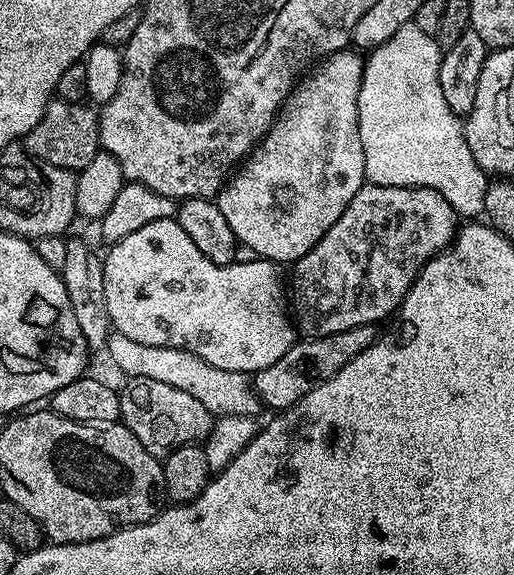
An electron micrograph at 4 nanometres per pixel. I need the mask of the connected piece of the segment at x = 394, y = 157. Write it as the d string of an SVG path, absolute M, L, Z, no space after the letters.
M409 25L398 29L398 33L394 33L394 37L390 37L390 41L386 41L381 47L375 48L369 54L372 56L367 56L364 65L364 76L360 82L360 92L358 93L358 129L362 133L362 153L366 161L364 177L367 182L377 183L378 185L390 185L391 187L429 187L430 189L434 189L438 193L442 193L442 197L446 197L446 201L450 201L450 205L456 211L457 216L472 221L484 215L486 189L488 188L490 179L482 170L478 161L475 160L474 153L471 152L468 138L464 136L465 124L462 122L461 116L455 115L450 109L450 105L446 105L446 97L442 97L442 85L440 84L442 48L433 36L431 39L422 28L416 26Z

